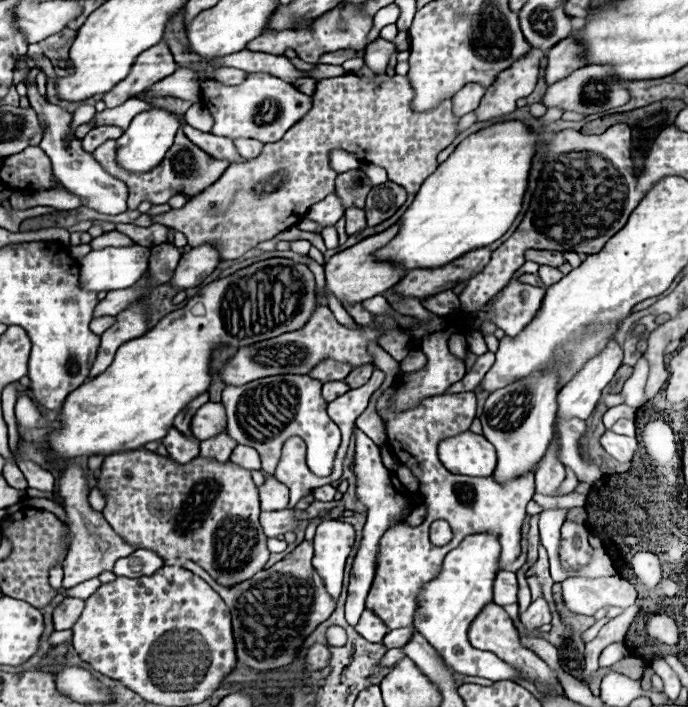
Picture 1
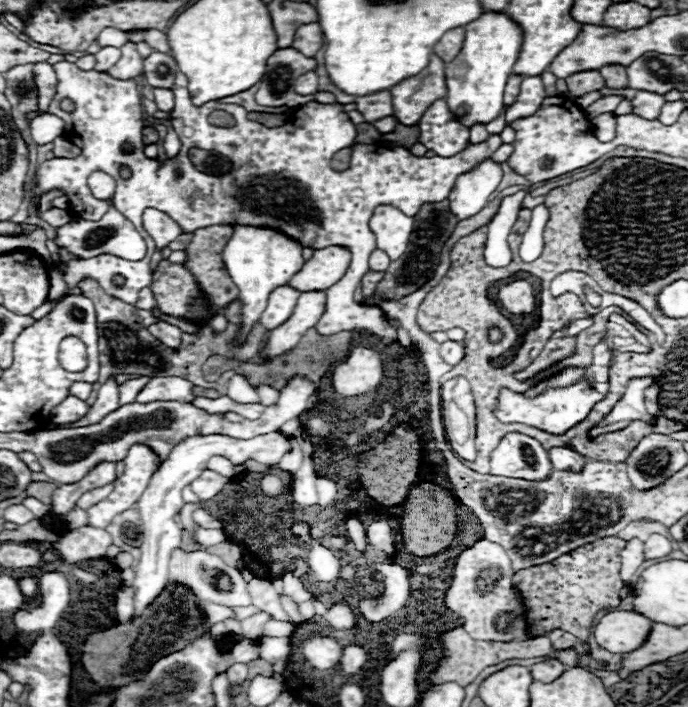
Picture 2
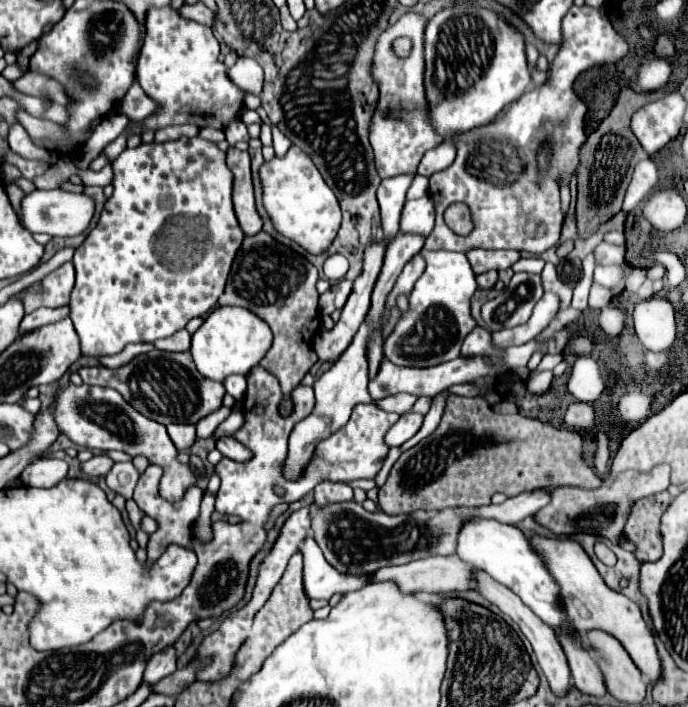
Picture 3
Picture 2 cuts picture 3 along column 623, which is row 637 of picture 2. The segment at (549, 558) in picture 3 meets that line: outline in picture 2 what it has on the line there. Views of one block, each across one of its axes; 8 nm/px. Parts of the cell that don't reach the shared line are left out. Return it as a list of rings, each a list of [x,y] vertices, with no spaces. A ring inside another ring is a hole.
[[[634,610],[608,612],[594,628],[596,644],[612,654],[636,650],[648,636],[652,622]]]

